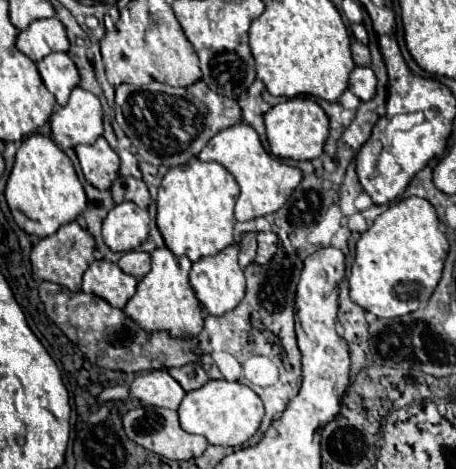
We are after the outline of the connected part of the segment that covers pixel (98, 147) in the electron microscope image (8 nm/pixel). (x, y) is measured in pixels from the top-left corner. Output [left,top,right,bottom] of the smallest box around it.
[76,137,120,191]

